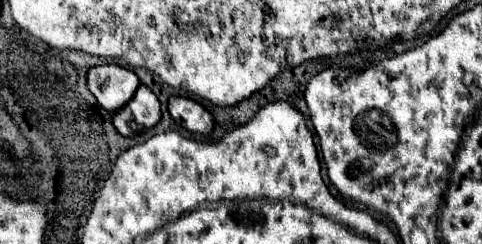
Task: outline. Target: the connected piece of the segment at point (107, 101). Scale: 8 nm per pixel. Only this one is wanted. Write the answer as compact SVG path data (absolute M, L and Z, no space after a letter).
M98 65L88 71L88 89L96 101L110 113L118 111L132 99L140 79L132 69L120 65Z

